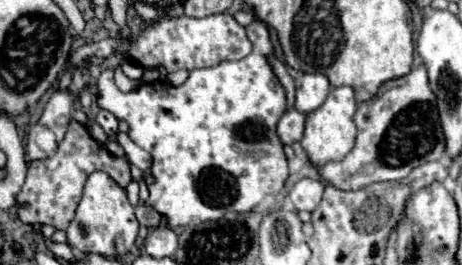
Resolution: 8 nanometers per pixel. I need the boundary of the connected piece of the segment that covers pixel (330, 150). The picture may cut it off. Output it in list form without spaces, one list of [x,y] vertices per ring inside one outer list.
[[[330,89],[330,97],[322,107],[318,107],[314,113],[308,113],[304,137],[302,137],[302,147],[308,155],[308,161],[312,167],[320,169],[330,161],[342,161],[346,153],[354,147],[354,137],[356,137],[356,125],[354,125],[354,113],[356,113],[356,101],[354,101],[354,91],[352,89]]]

